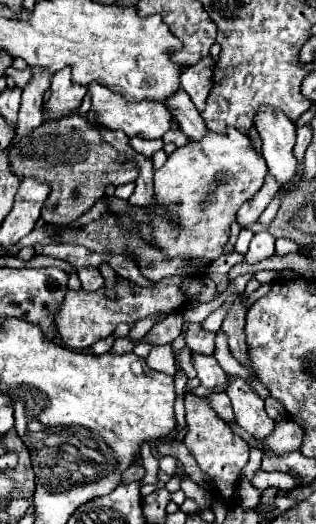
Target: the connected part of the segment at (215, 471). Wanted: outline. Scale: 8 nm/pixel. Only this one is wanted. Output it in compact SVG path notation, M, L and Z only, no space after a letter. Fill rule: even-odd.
M186 394L184 398L186 404L186 434L184 434L184 446L188 448L188 452L194 456L194 460L198 462L200 470L204 474L208 474L218 492L230 502L234 504L234 490L236 490L236 482L240 476L240 470L248 464L248 454L250 448L248 444L232 432L232 428L212 410L210 402L206 398L200 398L196 394Z

